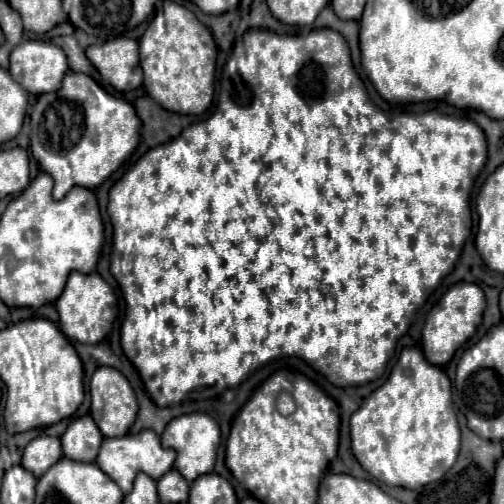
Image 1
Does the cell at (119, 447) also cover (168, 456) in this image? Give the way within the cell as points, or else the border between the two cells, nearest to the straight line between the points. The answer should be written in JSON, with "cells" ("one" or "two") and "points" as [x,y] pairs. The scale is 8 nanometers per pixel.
{"cells":"one","points":[[135,447],[154,468]]}

